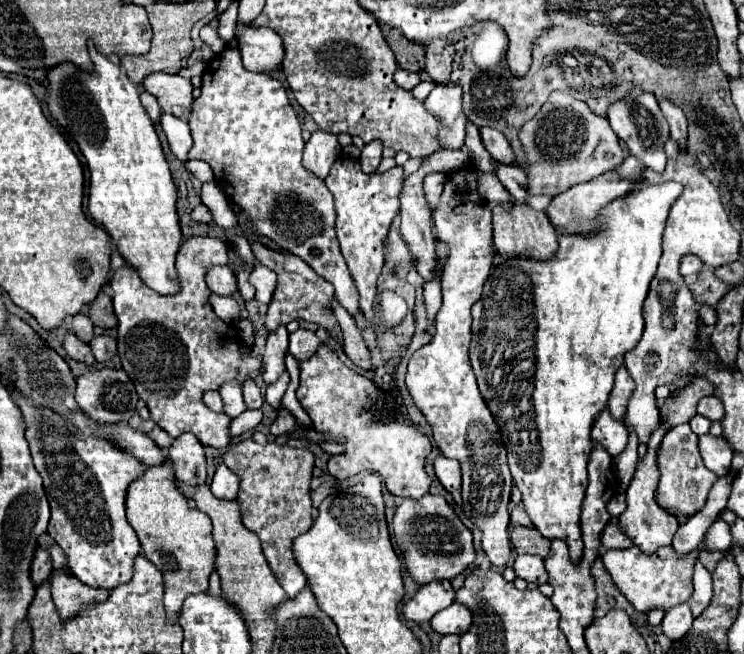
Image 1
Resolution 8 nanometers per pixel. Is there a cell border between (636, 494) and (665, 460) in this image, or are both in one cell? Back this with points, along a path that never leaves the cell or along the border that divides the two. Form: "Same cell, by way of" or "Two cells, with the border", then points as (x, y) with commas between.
Two cells, with the border (670, 428), (663, 435), (660, 445), (657, 447), (656, 466), (660, 477), (655, 499), (660, 508), (675, 515)

